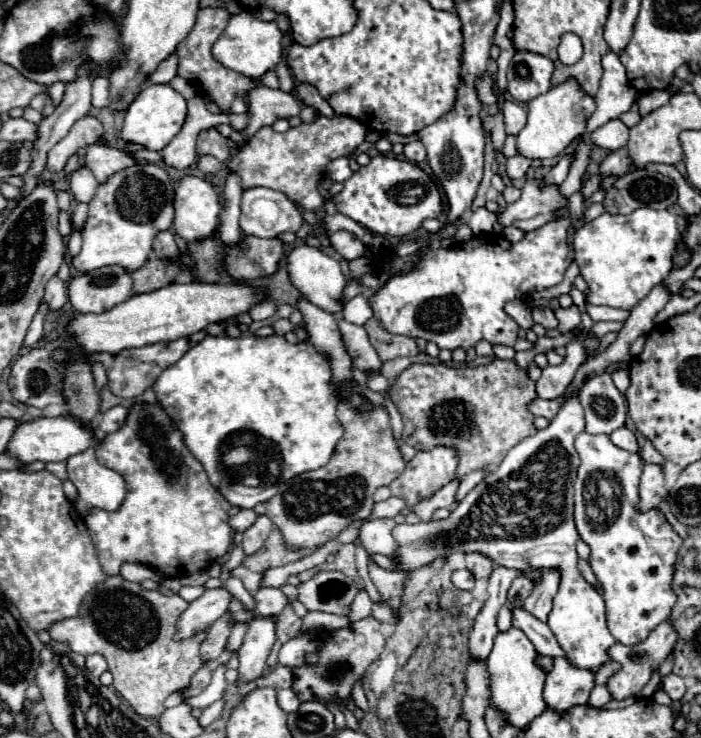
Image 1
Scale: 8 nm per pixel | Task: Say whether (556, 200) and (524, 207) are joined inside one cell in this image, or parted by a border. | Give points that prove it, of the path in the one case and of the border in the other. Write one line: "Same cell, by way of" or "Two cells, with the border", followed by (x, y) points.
Same cell, by way of (539, 207)

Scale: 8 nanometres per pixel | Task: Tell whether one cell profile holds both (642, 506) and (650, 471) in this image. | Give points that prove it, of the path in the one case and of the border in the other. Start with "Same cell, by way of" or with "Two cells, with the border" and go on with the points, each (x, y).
Same cell, by way of (643, 505)

